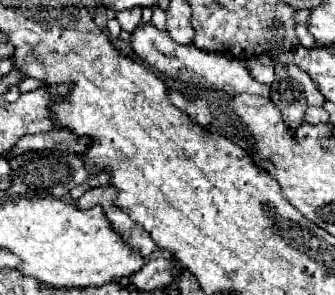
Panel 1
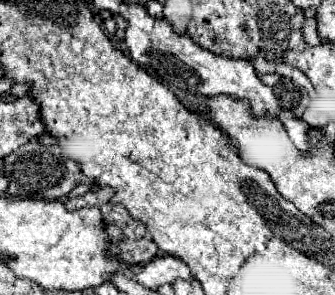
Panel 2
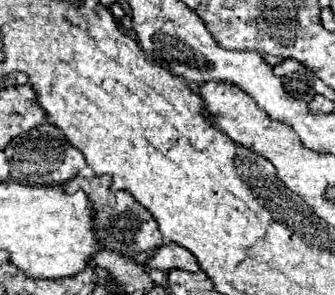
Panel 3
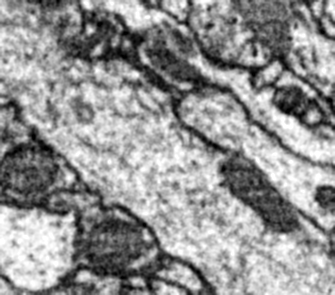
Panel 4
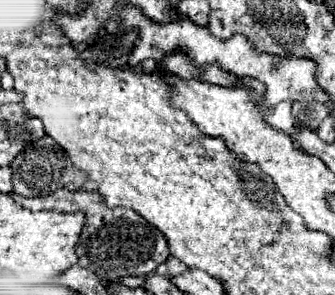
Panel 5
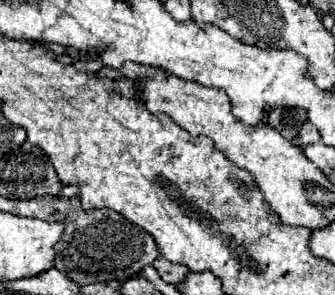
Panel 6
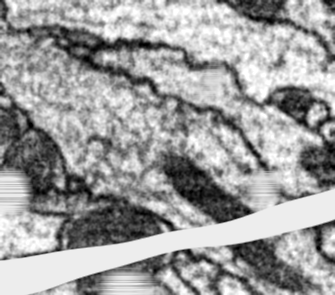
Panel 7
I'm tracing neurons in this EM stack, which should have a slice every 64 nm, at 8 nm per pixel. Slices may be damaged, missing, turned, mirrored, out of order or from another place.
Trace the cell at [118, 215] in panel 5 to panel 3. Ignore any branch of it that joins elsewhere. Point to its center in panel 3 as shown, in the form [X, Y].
[122, 225]

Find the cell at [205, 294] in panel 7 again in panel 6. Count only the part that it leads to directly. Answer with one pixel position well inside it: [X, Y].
[173, 273]

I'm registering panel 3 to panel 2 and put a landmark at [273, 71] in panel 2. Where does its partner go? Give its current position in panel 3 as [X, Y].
[281, 60]

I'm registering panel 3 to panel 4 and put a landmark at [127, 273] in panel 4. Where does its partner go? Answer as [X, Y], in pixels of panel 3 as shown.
[130, 259]

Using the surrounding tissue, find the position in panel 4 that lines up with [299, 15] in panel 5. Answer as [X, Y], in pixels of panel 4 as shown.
[277, 6]

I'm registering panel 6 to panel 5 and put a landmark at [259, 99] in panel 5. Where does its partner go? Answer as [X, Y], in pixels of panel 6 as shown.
[242, 98]

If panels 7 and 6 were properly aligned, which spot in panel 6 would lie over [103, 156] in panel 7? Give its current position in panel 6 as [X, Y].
[92, 168]

